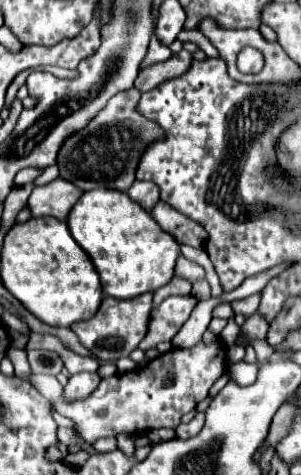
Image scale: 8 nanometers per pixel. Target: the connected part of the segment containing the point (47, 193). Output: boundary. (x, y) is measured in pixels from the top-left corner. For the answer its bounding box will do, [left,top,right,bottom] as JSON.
[27,177,83,221]

